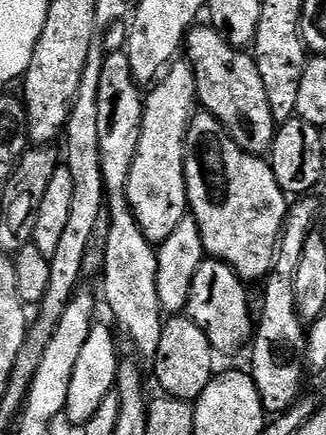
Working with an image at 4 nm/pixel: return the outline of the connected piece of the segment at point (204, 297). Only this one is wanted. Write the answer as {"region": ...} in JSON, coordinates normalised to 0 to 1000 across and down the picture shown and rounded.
{"region":[[[629,595],[595,628],[571,724],[620,752],[620,770],[644,779],[666,814],[730,809],[776,772],[779,701],[761,694],[761,664],[755,648],[712,616],[660,595]]]}

